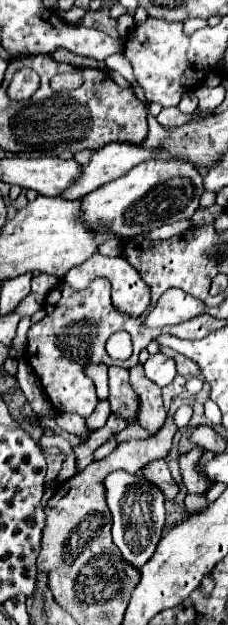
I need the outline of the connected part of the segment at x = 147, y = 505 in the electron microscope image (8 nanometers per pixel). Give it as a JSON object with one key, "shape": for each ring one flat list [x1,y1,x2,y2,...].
{"shape":[[115,471,107,477,105,489,107,505,113,513,113,541,119,547,123,559,135,569,141,569,153,557,155,547,161,539,161,531,165,527,165,497,145,477,121,471]]}

